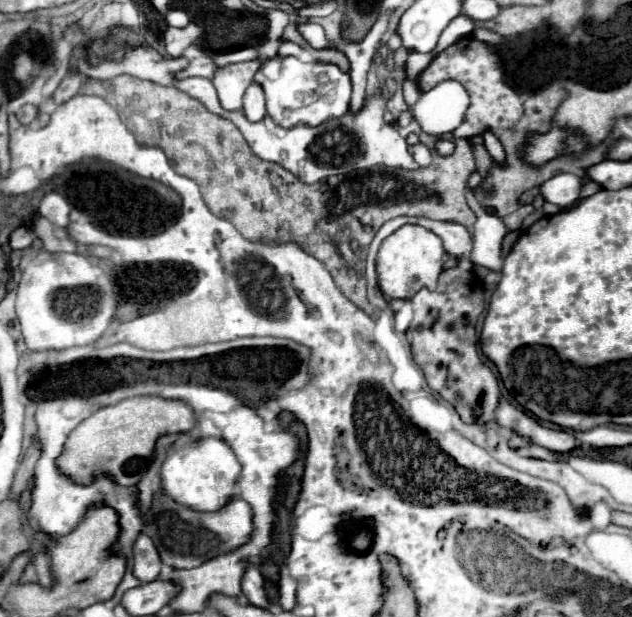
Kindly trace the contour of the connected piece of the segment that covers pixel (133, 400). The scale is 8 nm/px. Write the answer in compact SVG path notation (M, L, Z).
M147 395L129 397L115 405L101 407L81 421L67 437L65 449L57 457L57 469L79 485L91 485L97 477L111 477L111 481L121 487L135 487L151 463L155 439L163 433L191 431L193 425L195 413L183 401Z

